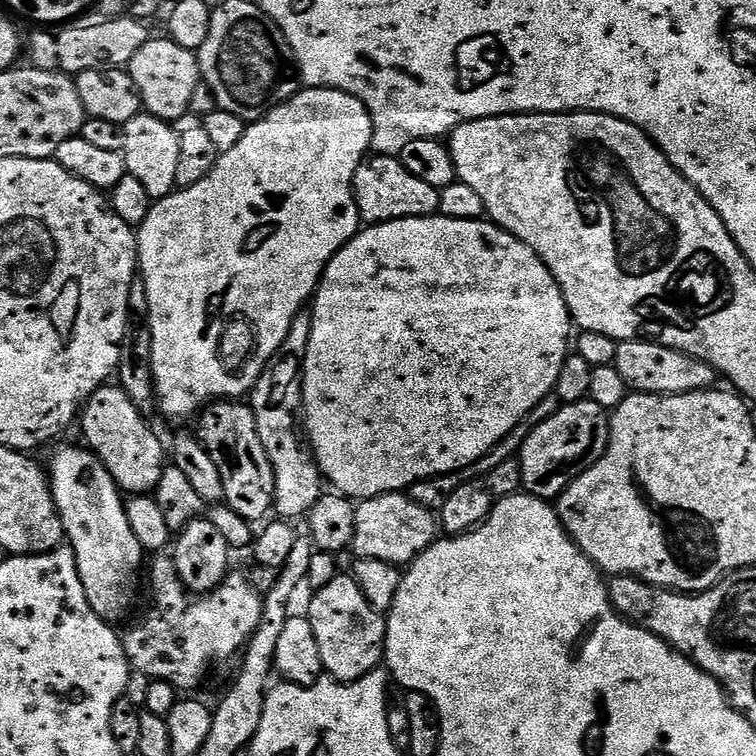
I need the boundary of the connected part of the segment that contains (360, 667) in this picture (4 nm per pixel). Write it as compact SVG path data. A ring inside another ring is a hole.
M338 574L312 597L306 615L310 626L314 626L314 638L318 638L325 673L342 684L352 684L377 671L384 660L388 622L385 613L370 606L356 579L351 574Z

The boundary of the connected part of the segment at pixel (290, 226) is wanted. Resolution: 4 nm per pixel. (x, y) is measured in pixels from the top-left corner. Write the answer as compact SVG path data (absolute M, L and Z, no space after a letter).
M304 88L291 96L285 104L279 104L260 120L251 121L245 127L242 139L234 150L220 153L220 161L210 170L202 182L189 188L182 188L153 203L146 222L138 229L138 272L146 286L148 318L146 326L152 332L152 365L159 411L184 420L217 400L235 401L251 393L265 368L272 363L280 347L286 342L293 324L297 323L300 311L315 297L324 269L336 257L340 249L350 243L361 231L362 221L356 205L356 195L352 193L354 174L358 166L369 155L368 147L374 143L372 115L368 107L349 92L333 88Z

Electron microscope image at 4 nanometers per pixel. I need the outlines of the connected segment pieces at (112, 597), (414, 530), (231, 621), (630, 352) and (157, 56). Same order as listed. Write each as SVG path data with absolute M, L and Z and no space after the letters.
M79 447L64 448L52 460L53 500L60 513L67 543L76 556L86 598L90 598L90 606L94 606L94 614L103 620L117 622L131 610L140 584L142 588L146 553L138 538L134 538L134 530L130 530L126 500L116 487L110 470L106 470L95 452Z
M391 492L356 504L356 522L351 551L359 558L379 558L397 566L417 560L438 538L434 512L419 505L404 492Z
M160 554L146 572L146 584L153 588L152 605L144 612L144 617L129 630L123 633L124 653L128 655L129 665L136 668L149 681L165 680L177 690L196 688L208 676L208 671L219 660L228 660L231 656L239 657L247 648L252 636L258 630L264 613L264 598L261 592L252 585L249 577L236 570L229 571L223 584L207 594L193 594L182 582L176 569L175 559L168 554Z
M621 340L616 346L615 365L622 382L636 394L650 396L677 396L687 392L707 392L718 380L718 373L706 362L688 356L673 348L657 344L654 340Z
M149 38L146 46L142 46L134 58L130 58L126 71L130 78L134 78L143 111L169 122L189 115L190 100L195 88L202 82L197 53L186 50L167 38Z

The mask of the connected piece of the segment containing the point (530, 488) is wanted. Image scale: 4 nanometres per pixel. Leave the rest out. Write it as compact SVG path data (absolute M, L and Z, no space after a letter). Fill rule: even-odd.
M589 398L565 404L554 415L535 425L518 453L523 491L540 500L555 501L574 478L602 459L608 445L609 423L609 413Z

